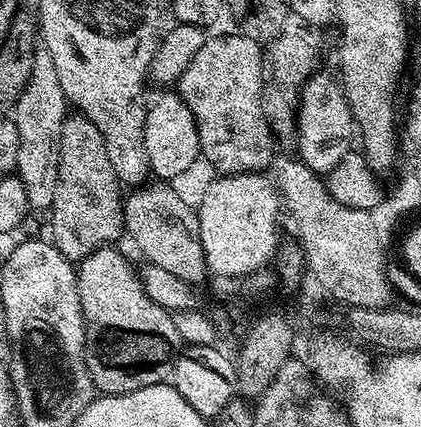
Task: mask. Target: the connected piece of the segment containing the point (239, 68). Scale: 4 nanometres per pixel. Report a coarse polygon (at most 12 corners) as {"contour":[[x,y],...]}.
{"contour":[[205,37],[175,93],[221,175],[263,171],[263,52]]}

